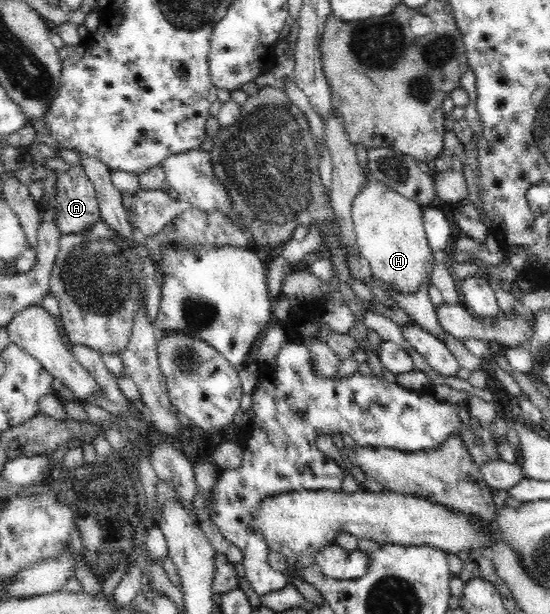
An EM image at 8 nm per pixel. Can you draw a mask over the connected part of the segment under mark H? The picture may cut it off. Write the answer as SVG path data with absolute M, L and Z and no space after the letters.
M360 143L355 145L357 159L365 170L365 185L352 203L352 222L357 248L369 262L373 277L400 291L415 293L423 283L430 283L433 267L441 258L429 246L423 223L423 206L372 179L367 169L367 151Z

